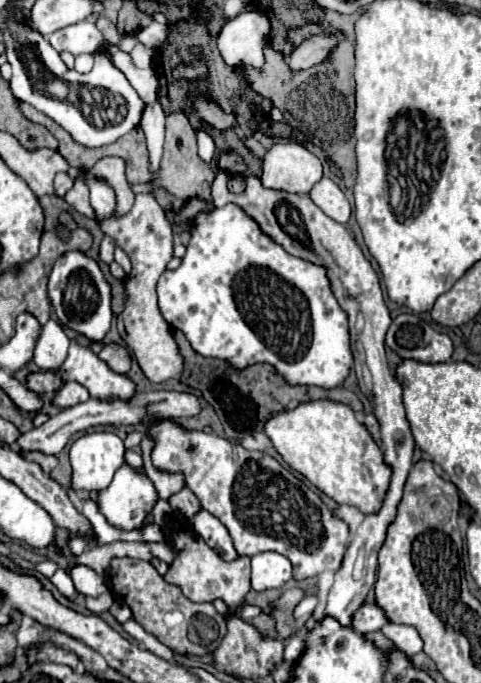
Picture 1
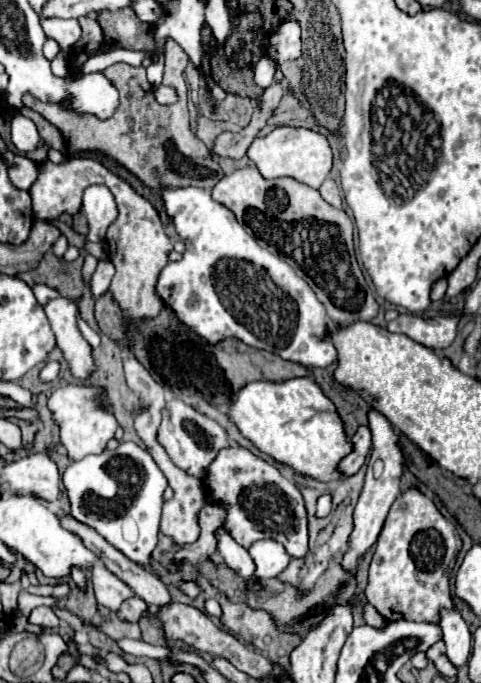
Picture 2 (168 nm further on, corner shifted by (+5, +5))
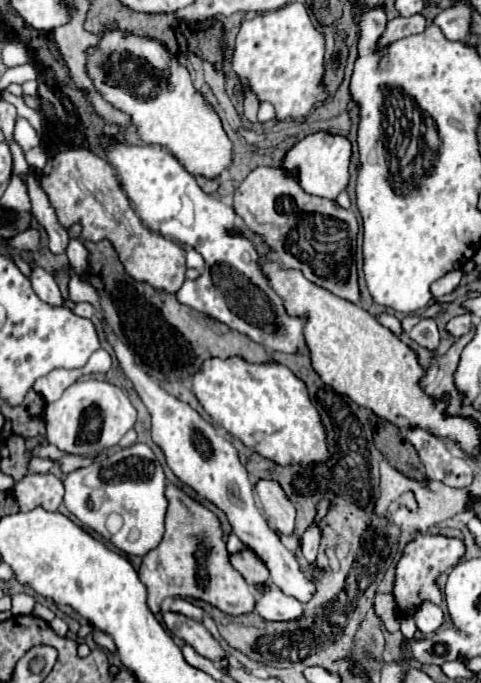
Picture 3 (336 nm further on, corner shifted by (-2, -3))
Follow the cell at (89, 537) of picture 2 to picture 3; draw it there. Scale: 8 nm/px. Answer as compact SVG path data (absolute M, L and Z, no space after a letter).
M167 610L167 612L163 612L163 624L171 634L185 640L185 644L193 646L201 656L205 656L209 660L223 660L225 658L225 652L219 646L219 642L197 620L183 616L179 612Z

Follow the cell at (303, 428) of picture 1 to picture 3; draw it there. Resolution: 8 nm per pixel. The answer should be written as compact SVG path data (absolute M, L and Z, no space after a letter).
M211 358L195 372L195 396L205 412L257 454L281 464L317 466L329 460L327 430L321 414L307 394L307 386L289 368L273 364L249 364L243 358Z

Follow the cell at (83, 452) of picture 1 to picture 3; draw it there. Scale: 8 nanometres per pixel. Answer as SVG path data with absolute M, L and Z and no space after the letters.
M77 380L63 392L59 400L47 404L47 440L55 444L61 452L75 456L93 456L97 452L117 446L119 438L129 428L133 428L135 416L137 412L121 388L103 380Z

